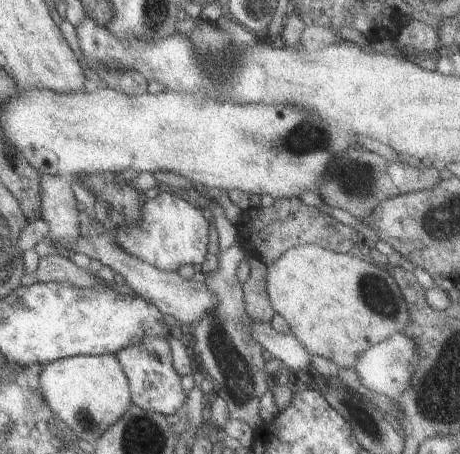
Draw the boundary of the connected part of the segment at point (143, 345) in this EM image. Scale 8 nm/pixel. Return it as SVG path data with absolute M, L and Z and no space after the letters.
M142 336L142 340L122 348L115 356L128 378L132 403L144 410L163 415L176 414L184 408L187 395L180 382L181 376L174 368L170 344L166 338Z

